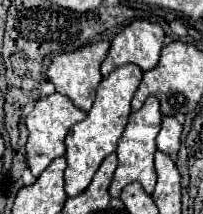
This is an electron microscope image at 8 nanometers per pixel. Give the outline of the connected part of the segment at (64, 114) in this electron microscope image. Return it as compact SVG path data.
M53 93L49 97L43 97L35 103L35 107L31 109L31 113L25 117L25 127L29 131L27 143L25 143L25 151L27 151L27 163L29 169L35 177L39 177L45 167L55 159L55 157L63 157L65 155L65 137L71 129L71 125L79 123L85 119L85 111L81 111L79 107L75 107L71 103L69 97L61 95L61 93Z

